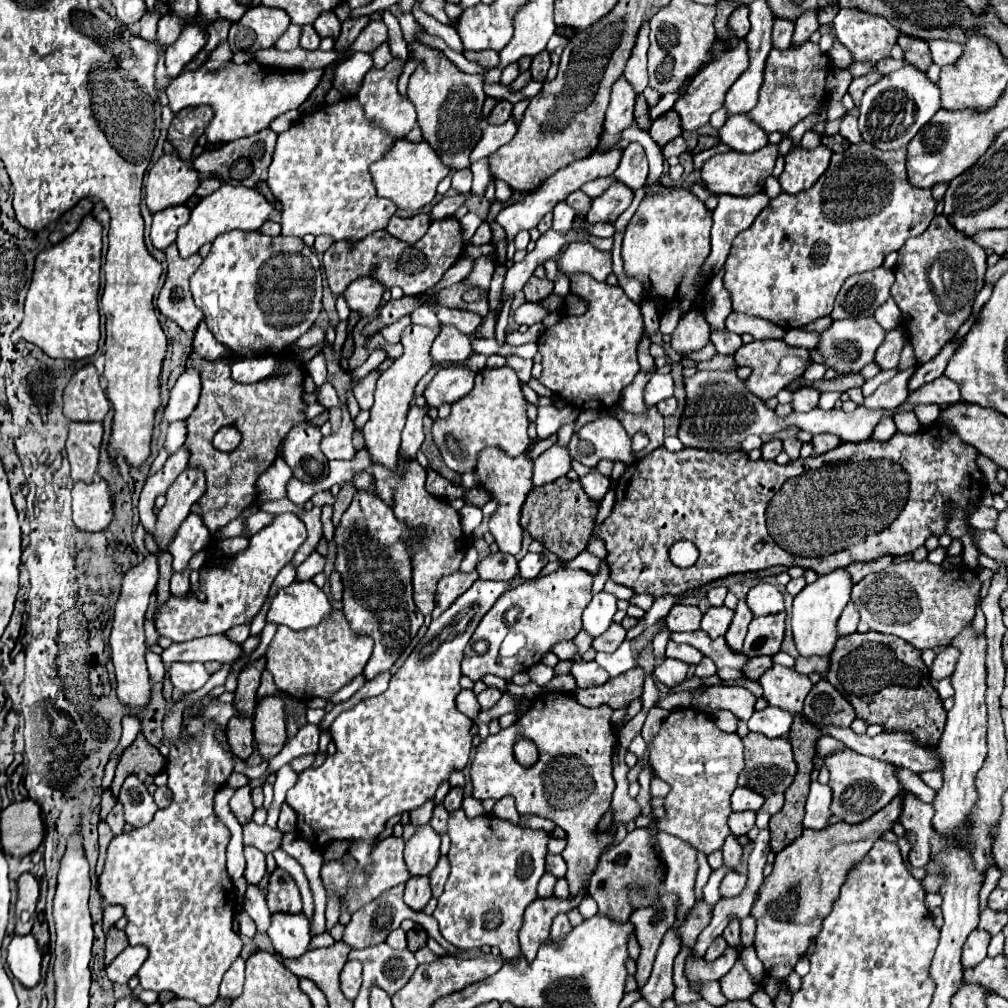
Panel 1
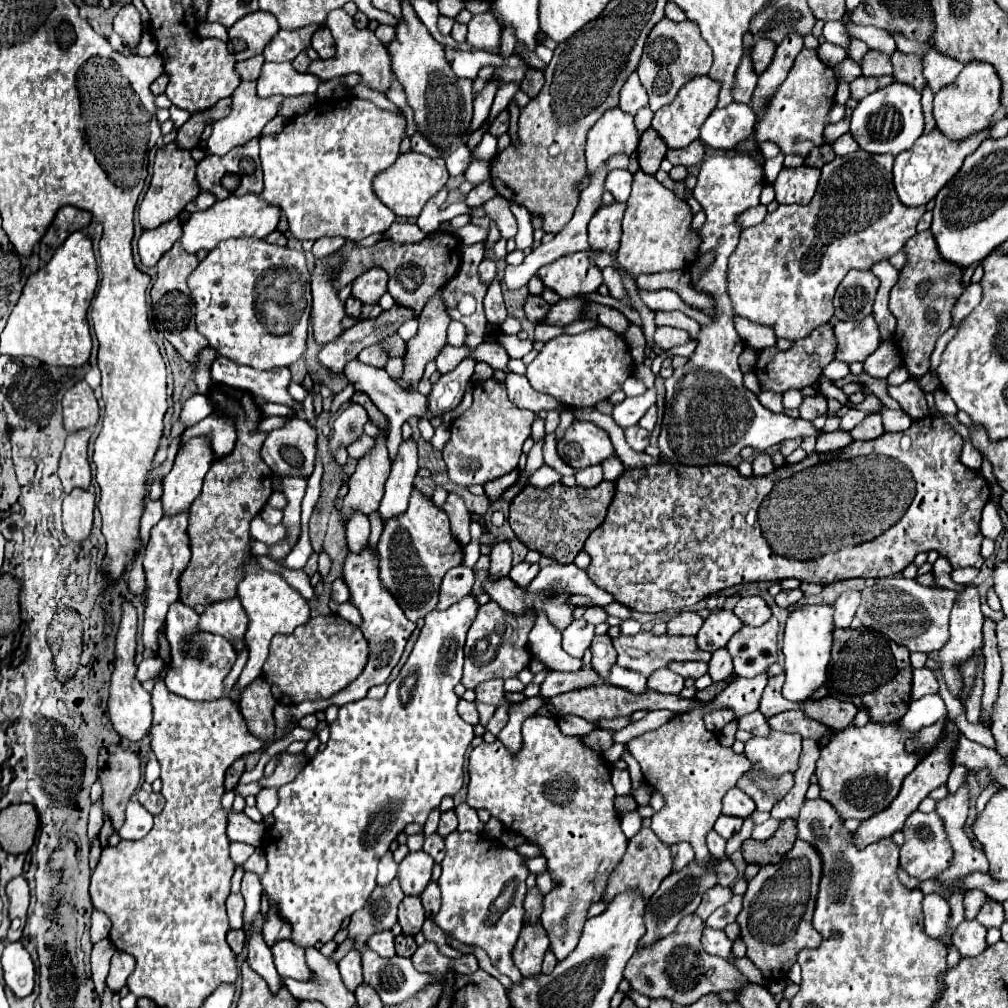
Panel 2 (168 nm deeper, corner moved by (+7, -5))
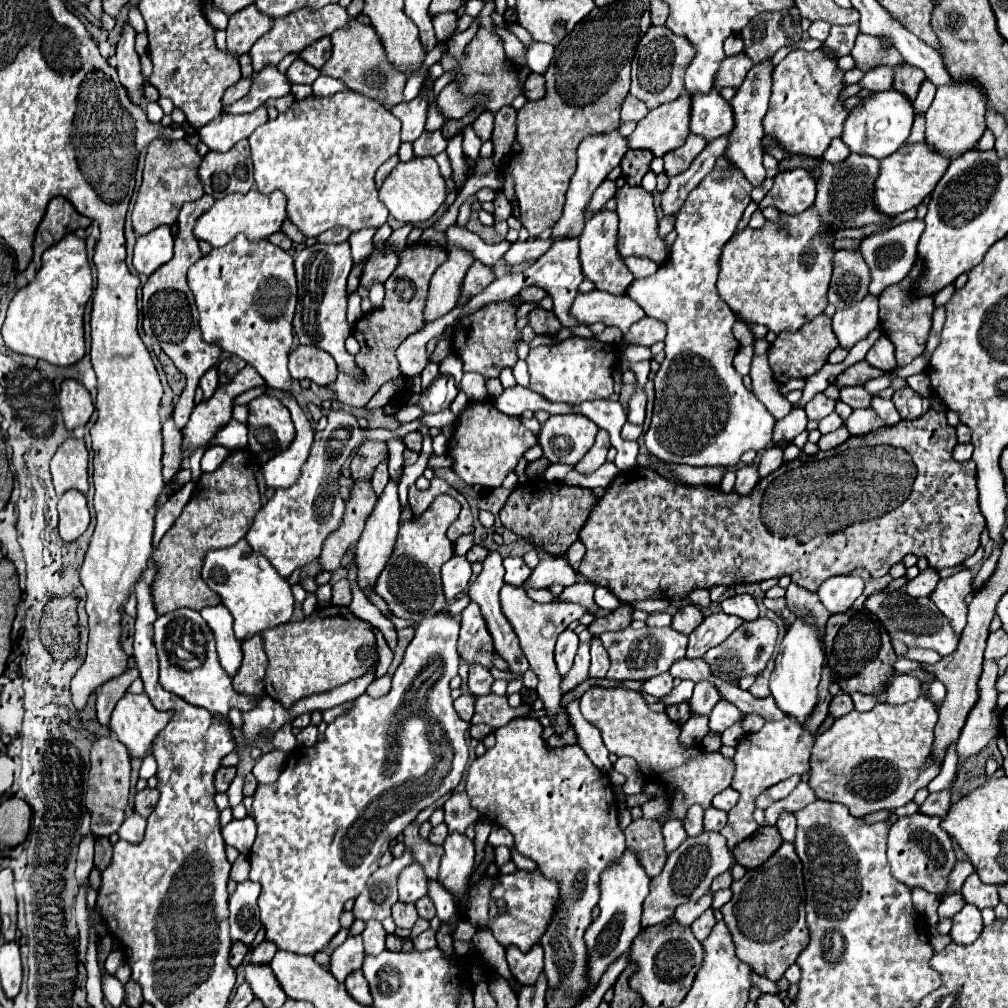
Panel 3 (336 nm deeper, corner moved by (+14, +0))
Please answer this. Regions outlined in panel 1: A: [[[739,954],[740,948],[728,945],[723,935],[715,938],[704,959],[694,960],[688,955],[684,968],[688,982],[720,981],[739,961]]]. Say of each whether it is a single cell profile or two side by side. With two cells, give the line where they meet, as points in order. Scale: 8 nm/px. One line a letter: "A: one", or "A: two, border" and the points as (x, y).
A: two, border (728, 945), (717, 959), (709, 963), (705, 962), (704, 959)

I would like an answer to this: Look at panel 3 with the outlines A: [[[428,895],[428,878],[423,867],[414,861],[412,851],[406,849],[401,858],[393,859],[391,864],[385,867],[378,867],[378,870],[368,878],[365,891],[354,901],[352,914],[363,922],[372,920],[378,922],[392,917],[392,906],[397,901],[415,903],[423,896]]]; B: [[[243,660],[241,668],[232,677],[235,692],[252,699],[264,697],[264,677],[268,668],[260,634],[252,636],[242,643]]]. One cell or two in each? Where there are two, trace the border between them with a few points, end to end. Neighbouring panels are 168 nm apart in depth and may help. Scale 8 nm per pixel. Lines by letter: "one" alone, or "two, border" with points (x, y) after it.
A: two, border (414, 861), (409, 863), (398, 874), (398, 900)
B: one

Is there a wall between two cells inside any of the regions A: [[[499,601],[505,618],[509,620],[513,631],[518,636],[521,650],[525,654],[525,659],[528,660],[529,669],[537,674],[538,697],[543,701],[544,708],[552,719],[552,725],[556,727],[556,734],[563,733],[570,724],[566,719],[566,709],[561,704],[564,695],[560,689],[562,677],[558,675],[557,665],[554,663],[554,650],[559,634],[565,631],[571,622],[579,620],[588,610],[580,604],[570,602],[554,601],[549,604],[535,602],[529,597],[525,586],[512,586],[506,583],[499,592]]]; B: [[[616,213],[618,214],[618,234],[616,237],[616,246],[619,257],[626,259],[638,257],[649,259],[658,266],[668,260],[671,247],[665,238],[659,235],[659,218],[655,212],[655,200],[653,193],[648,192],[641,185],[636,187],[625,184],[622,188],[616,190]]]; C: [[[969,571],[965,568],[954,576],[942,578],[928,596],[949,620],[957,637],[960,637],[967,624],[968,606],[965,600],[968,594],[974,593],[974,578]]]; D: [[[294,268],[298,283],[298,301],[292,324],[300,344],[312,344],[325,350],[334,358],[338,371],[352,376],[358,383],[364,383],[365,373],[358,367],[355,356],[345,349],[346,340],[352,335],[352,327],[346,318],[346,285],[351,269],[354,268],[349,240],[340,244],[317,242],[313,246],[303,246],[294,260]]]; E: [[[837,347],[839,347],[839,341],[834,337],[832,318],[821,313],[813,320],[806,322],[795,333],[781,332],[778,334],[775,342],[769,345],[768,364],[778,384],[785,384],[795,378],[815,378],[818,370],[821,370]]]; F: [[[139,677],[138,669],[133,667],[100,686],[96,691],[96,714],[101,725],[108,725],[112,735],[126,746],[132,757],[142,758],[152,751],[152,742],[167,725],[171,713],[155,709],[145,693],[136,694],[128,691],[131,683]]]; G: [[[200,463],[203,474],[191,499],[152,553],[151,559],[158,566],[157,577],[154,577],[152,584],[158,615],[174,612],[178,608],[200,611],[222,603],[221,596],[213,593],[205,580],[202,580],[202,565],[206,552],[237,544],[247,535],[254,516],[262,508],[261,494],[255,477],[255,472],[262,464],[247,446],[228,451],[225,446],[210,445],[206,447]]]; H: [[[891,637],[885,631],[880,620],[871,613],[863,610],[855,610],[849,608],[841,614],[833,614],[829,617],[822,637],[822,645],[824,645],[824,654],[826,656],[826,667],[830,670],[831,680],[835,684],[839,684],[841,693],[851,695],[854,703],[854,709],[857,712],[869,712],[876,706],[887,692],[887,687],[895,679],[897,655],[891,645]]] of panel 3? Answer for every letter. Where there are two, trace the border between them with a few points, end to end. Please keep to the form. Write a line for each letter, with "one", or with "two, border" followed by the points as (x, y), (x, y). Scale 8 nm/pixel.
A: one
B: one
C: one
D: one
E: one
F: two, border (128, 691), (116, 702), (110, 713), (108, 724)
G: two, border (230, 451), (215, 469), (203, 472)
H: two, border (850, 694), (858, 691), (868, 695), (882, 696)

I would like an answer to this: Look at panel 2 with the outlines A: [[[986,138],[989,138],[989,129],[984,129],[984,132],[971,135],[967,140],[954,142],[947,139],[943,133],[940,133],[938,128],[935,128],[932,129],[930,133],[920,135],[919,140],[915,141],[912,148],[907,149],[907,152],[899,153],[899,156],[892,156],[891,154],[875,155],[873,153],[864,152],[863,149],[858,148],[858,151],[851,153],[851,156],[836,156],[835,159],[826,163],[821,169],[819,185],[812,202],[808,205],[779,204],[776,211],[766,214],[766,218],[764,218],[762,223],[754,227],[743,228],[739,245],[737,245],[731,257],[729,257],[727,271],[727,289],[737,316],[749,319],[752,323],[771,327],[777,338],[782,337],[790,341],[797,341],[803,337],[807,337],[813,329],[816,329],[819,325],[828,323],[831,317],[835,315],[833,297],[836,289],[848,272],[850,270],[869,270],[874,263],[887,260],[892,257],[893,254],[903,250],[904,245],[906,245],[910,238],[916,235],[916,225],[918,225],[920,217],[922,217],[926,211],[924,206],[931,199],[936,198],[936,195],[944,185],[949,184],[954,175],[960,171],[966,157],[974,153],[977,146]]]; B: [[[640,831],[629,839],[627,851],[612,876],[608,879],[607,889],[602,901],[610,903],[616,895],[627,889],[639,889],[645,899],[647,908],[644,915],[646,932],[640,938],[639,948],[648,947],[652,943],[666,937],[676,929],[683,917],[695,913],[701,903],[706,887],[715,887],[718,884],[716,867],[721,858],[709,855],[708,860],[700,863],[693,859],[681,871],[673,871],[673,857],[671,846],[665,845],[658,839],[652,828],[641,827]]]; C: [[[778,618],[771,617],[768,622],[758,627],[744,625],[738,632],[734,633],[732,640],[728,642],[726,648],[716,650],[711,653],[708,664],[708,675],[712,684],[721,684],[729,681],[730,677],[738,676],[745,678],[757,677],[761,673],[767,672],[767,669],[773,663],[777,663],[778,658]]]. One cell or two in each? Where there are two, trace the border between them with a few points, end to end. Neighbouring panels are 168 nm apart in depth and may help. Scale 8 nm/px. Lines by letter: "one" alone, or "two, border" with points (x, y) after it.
A: two, border (895, 156), (892, 163), (892, 183), (898, 199), (907, 206), (923, 206)
B: two, border (673, 871), (661, 881), (647, 899)
C: two, border (726, 648), (731, 659), (732, 673), (734, 675)

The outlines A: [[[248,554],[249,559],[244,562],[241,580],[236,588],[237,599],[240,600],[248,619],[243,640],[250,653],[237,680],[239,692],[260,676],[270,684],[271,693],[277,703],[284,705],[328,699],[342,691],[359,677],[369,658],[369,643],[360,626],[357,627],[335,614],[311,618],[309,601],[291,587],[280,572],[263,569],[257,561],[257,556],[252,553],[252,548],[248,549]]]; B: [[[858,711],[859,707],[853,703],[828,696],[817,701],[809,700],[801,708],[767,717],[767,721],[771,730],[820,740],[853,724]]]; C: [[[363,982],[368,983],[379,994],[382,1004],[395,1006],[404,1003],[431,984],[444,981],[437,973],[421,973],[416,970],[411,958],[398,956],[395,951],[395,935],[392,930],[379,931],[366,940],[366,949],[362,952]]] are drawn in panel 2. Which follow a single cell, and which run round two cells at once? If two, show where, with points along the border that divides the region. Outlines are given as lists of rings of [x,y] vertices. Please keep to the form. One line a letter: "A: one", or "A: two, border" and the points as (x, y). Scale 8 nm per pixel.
A: two, border (310, 617), (291, 632), (276, 634), (269, 641), (268, 651), (263, 660), (263, 675)
B: two, border (802, 707), (811, 718), (815, 718), (834, 732)
C: two, border (366, 949), (370, 948), (385, 957), (396, 954)

